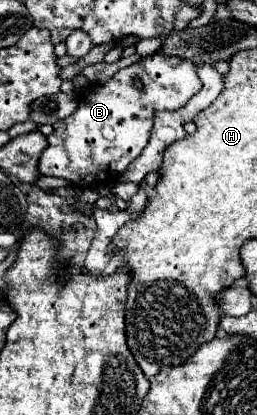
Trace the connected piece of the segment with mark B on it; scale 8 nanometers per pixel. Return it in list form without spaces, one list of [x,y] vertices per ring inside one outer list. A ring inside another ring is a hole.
[[[154,53],[120,69],[106,83],[88,87],[74,115],[54,125],[48,147],[38,159],[40,175],[60,177],[76,187],[114,185],[116,181],[112,179],[122,175],[146,147],[152,129],[152,111],[178,111],[200,89],[202,81],[196,75],[196,65],[180,57]],[[134,81],[140,81],[142,89],[134,87]]]

